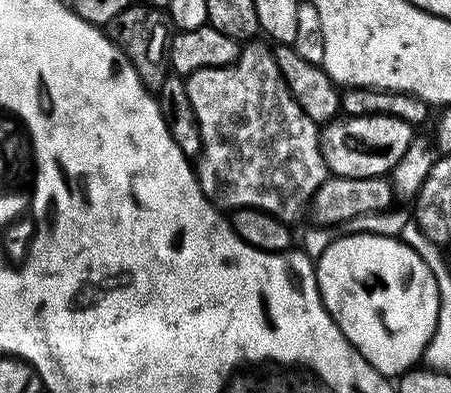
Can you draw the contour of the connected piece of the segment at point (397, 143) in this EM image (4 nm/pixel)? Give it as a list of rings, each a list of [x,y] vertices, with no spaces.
[[[338,116],[332,121],[324,122],[320,130],[321,153],[334,177],[350,177],[351,179],[367,179],[392,174],[392,169],[402,164],[405,153],[415,138],[414,126],[398,117],[347,117]]]

